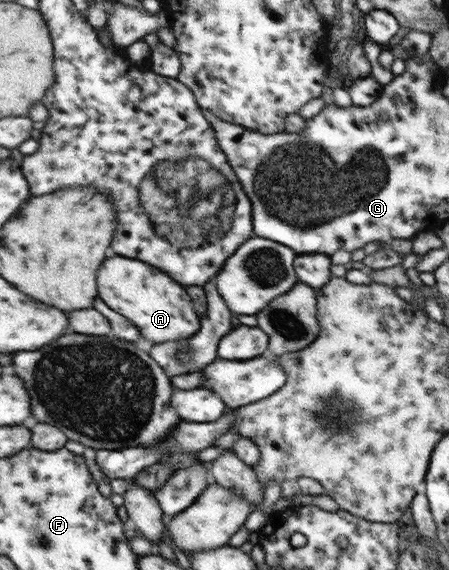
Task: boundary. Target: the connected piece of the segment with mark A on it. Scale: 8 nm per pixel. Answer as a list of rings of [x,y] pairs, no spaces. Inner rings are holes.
[[[113,256],[105,266],[101,266],[99,274],[99,290],[101,298],[119,314],[127,316],[143,334],[143,338],[161,344],[171,340],[191,338],[199,332],[201,320],[193,308],[191,296],[185,286],[175,282],[169,274],[145,264],[141,260],[131,260],[123,256]]]

